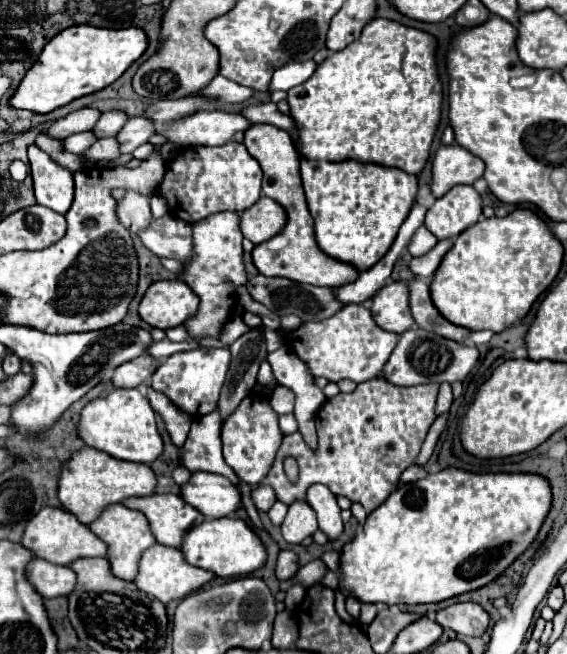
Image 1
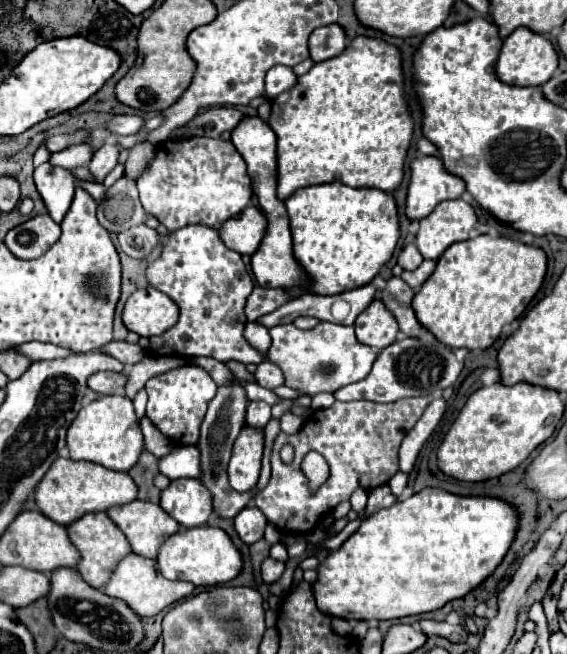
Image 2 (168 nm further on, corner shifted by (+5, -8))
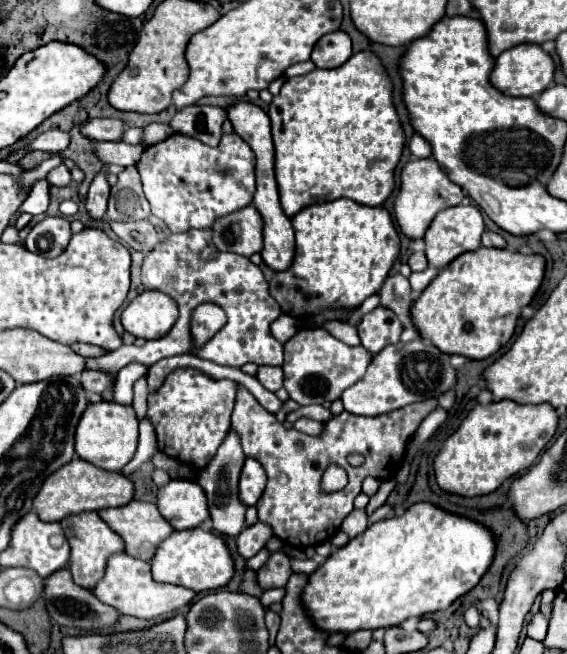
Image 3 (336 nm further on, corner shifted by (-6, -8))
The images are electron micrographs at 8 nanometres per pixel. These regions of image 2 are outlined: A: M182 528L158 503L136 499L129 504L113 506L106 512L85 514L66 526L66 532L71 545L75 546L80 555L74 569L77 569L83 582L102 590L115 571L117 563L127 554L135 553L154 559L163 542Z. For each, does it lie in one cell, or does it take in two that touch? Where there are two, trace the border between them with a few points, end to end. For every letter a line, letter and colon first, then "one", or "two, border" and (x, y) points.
A: two, border (106, 512), (106, 515), (125, 536), (131, 552)

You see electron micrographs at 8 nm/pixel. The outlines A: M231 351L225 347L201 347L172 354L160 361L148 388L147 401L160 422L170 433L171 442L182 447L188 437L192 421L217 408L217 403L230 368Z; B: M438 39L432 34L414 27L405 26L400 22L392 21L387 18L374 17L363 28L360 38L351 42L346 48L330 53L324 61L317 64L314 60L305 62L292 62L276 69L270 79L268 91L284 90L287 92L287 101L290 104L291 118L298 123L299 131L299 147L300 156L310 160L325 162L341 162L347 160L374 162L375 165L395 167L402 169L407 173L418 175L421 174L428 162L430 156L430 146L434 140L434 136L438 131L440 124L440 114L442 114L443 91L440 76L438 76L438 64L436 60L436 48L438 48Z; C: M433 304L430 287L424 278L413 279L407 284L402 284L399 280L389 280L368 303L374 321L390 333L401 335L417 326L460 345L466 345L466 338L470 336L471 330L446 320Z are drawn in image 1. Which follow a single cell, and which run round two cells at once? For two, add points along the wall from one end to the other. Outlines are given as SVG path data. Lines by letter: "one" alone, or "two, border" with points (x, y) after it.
A: two, border (151, 387), (162, 392), (179, 408), (194, 418)
B: two, border (317, 64), (313, 72), (303, 82), (292, 87), (287, 92)
C: two, border (407, 284), (407, 304), (410, 316), (416, 325)

